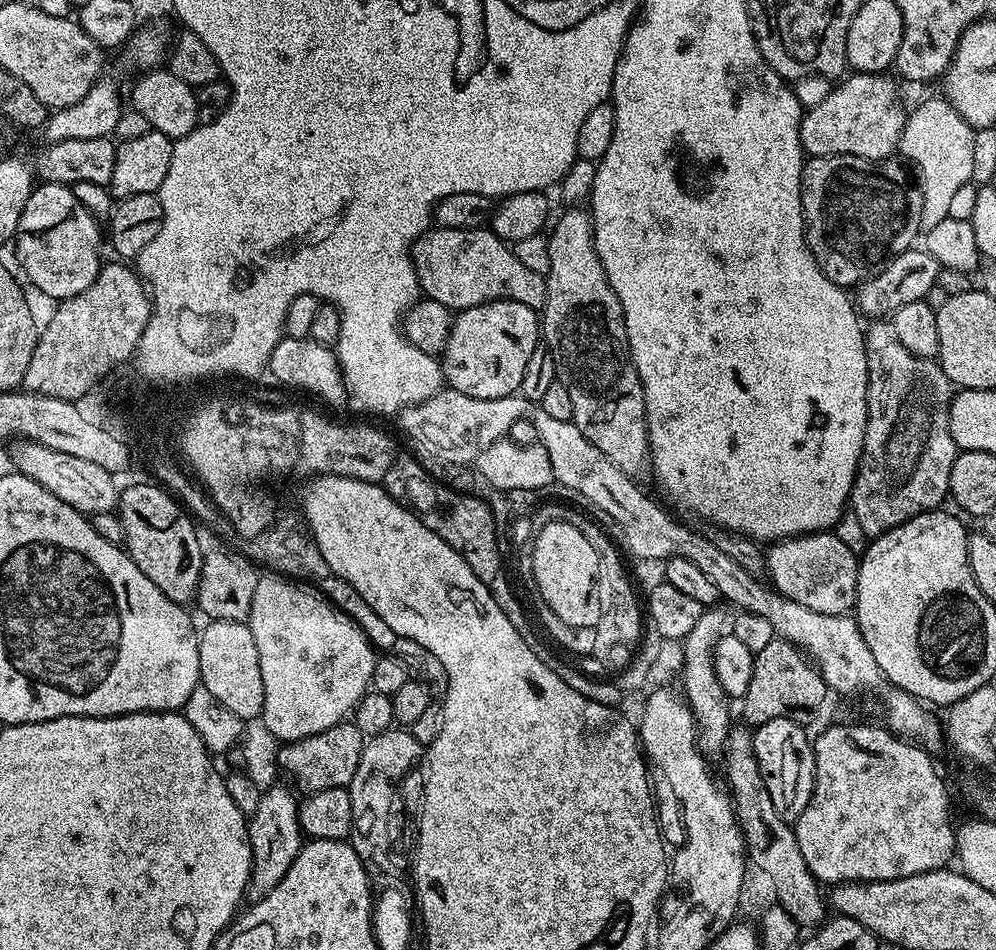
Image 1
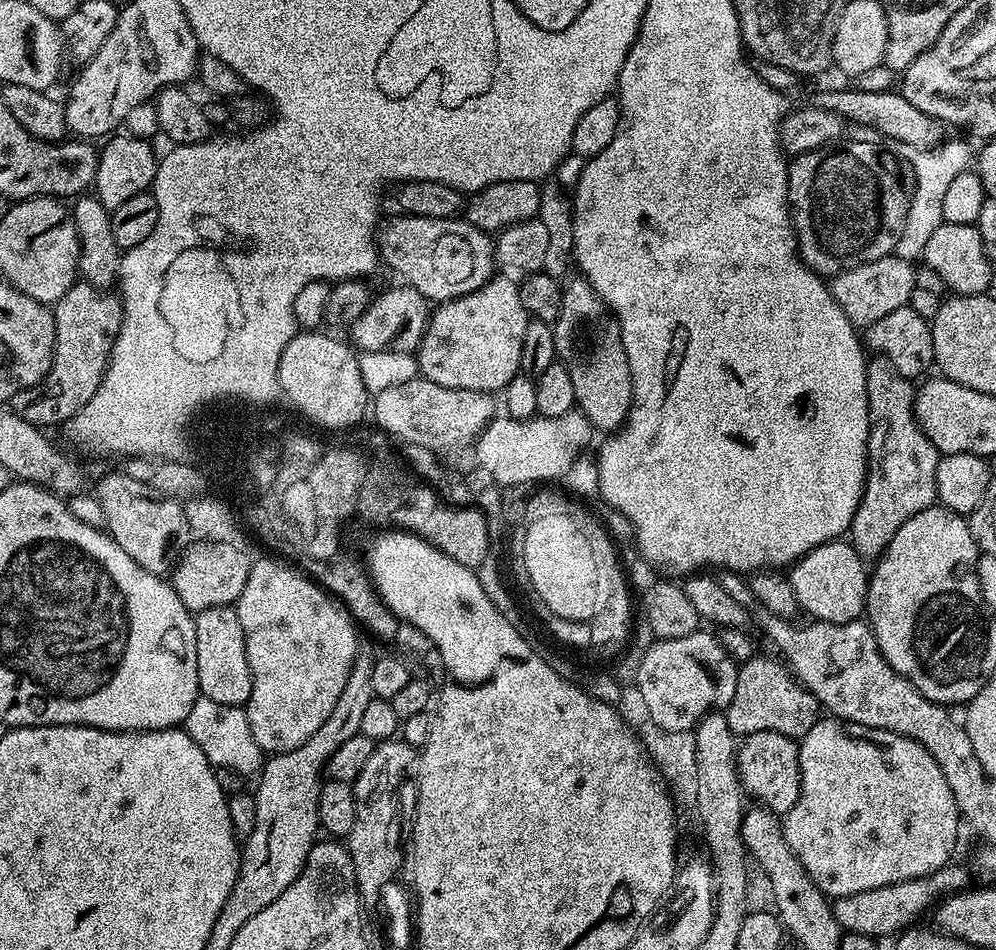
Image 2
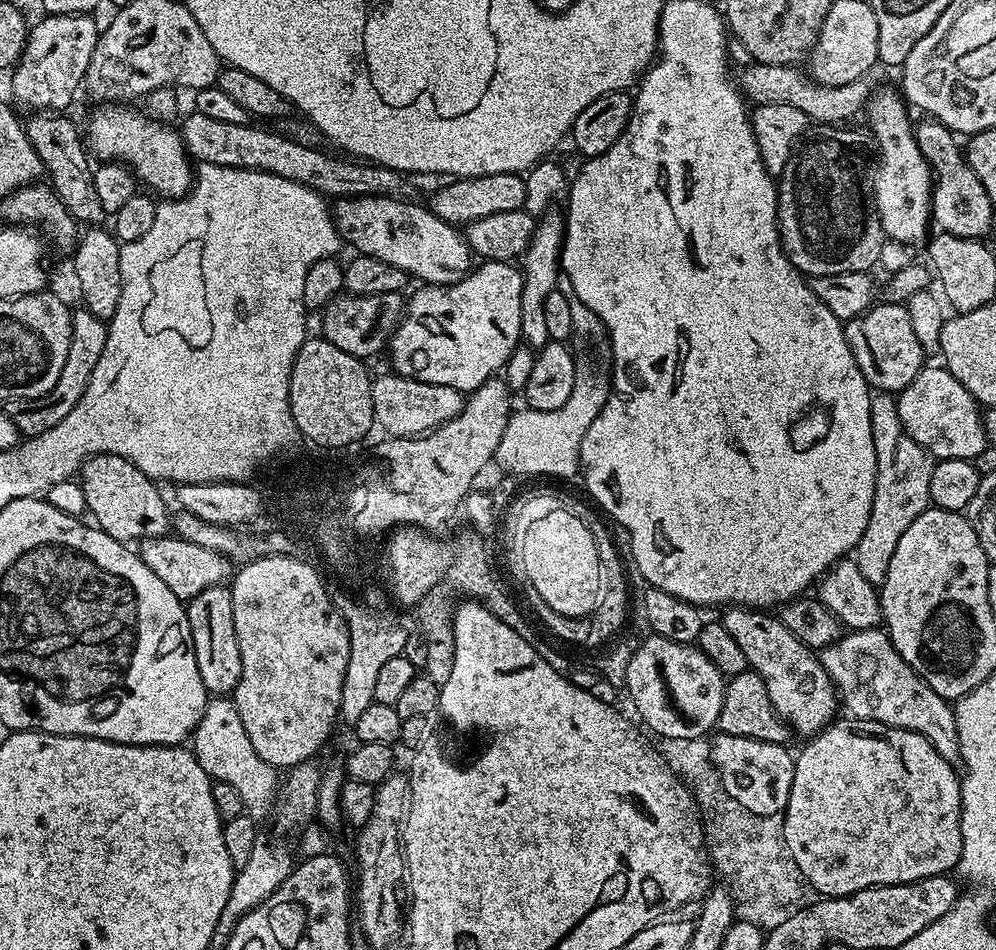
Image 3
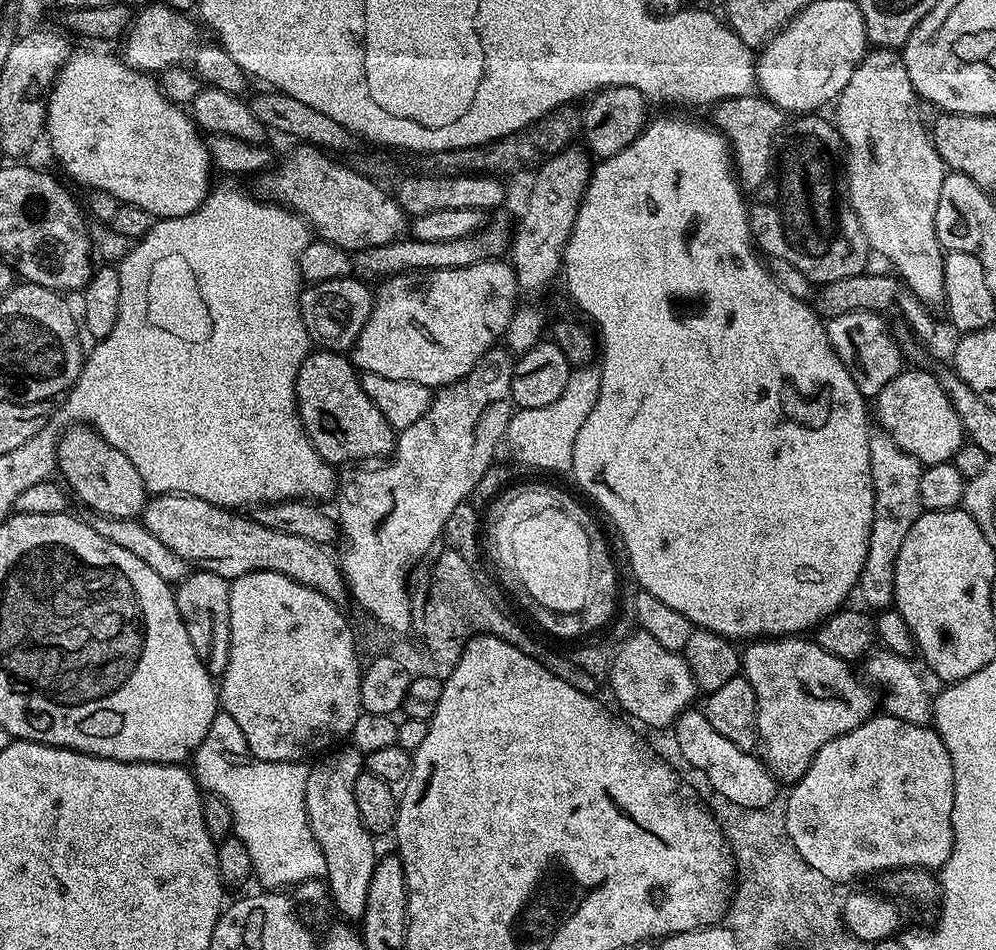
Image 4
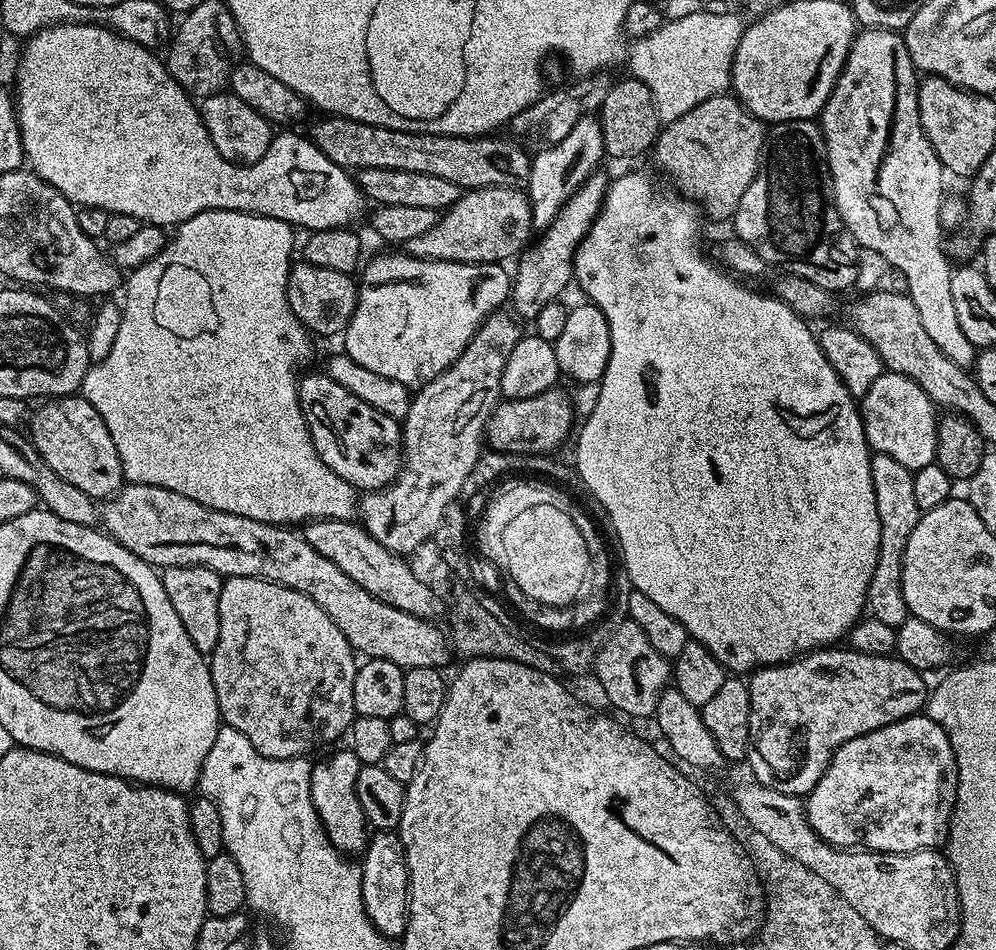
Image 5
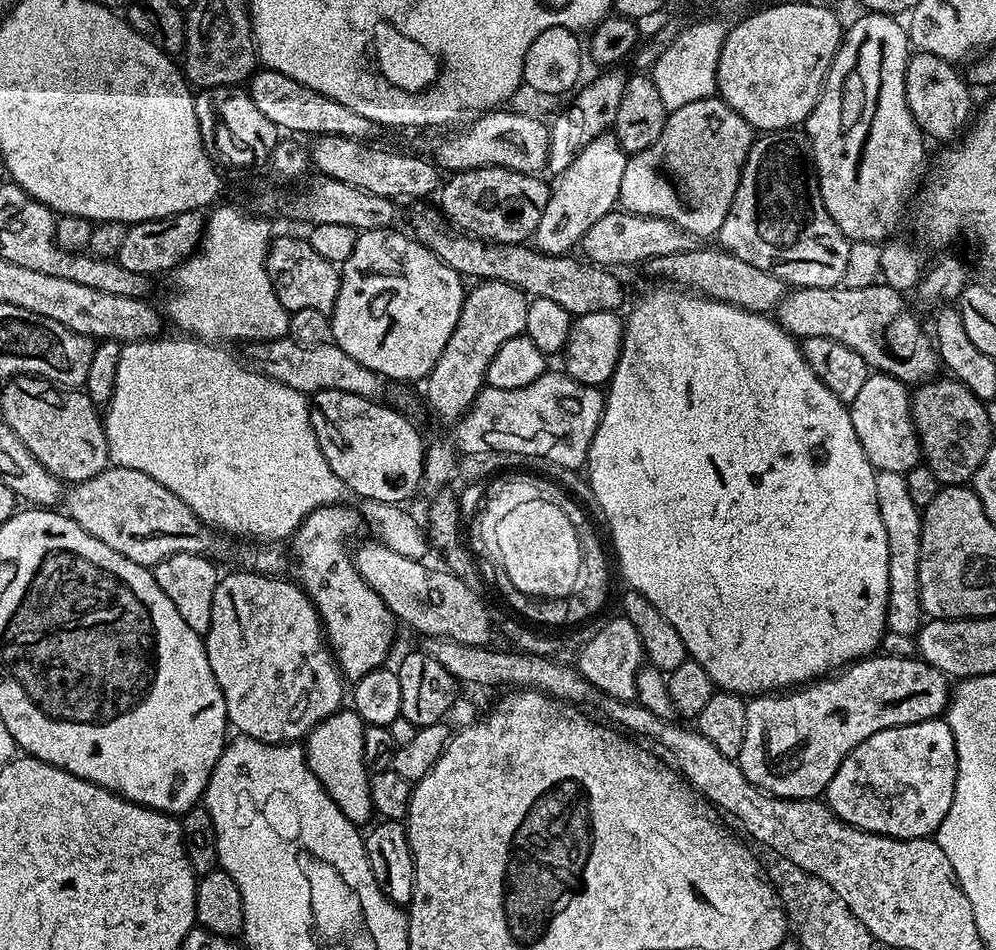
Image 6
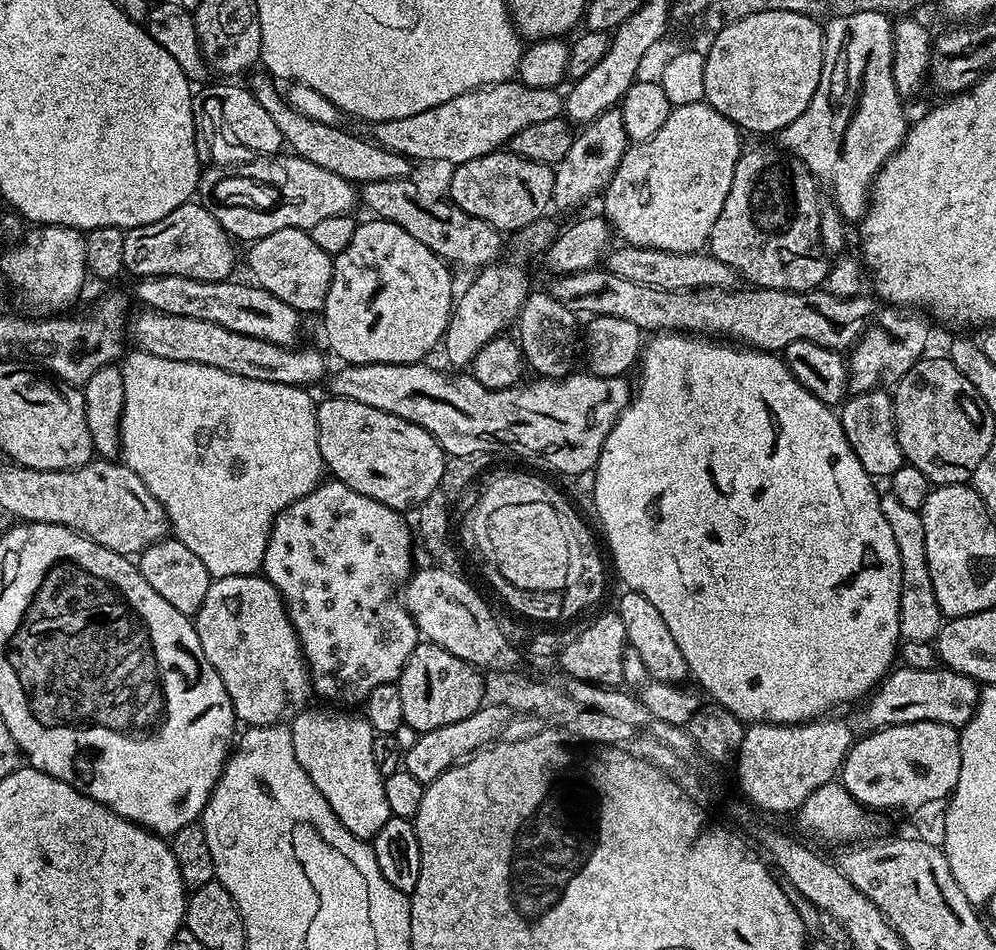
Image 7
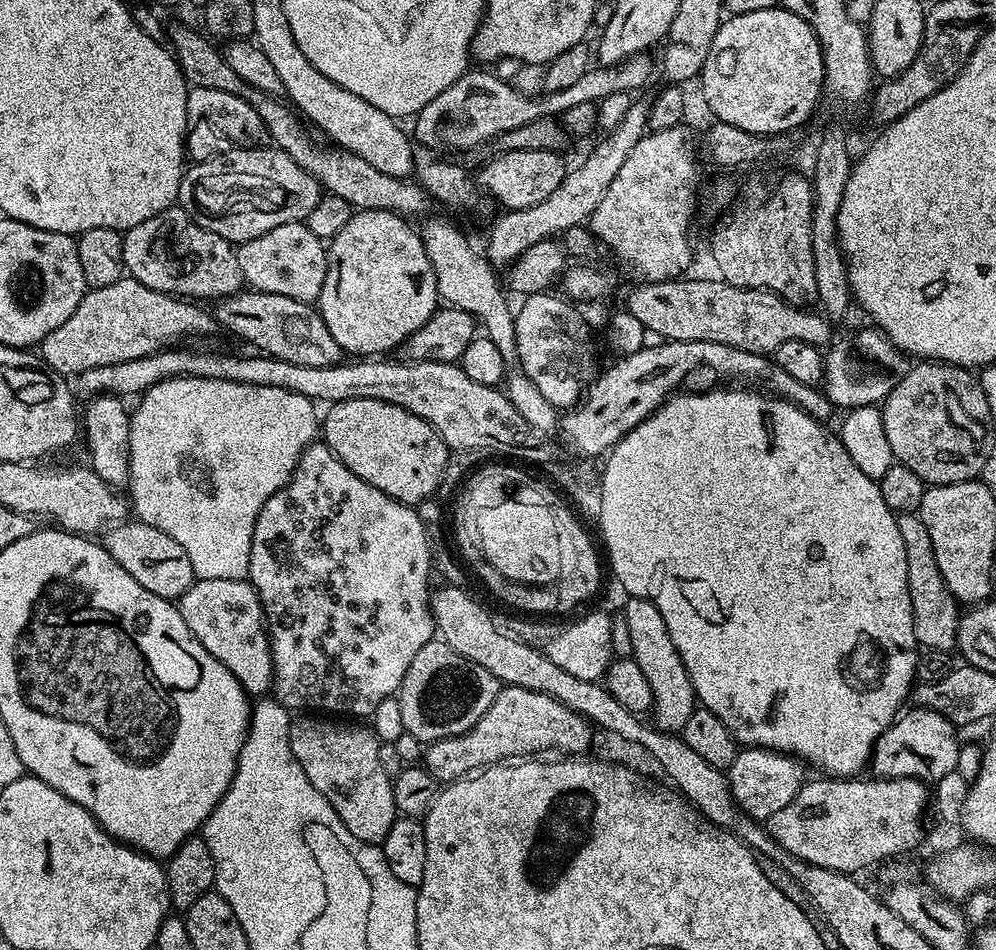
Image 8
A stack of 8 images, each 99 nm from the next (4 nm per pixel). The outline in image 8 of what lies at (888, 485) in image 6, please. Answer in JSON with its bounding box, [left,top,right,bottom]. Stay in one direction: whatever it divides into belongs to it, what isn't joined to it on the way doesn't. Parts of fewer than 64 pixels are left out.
[897,512,962,653]

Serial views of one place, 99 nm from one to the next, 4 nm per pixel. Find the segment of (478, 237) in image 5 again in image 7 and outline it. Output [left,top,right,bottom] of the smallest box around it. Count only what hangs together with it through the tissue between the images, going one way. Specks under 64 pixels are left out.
[448,150,554,234]

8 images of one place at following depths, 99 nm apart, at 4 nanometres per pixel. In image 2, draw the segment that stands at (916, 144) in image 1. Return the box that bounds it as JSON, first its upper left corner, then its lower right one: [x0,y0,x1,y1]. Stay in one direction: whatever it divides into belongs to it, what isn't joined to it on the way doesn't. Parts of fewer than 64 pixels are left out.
[894,138,969,262]

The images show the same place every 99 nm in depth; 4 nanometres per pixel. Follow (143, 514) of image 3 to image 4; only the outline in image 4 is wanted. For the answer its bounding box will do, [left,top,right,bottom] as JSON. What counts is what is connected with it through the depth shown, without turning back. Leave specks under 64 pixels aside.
[54,428,146,520]

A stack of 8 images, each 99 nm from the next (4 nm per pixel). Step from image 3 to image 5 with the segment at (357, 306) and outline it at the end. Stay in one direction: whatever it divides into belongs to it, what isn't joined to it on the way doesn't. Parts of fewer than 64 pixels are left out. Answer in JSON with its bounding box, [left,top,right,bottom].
[288,262,357,337]

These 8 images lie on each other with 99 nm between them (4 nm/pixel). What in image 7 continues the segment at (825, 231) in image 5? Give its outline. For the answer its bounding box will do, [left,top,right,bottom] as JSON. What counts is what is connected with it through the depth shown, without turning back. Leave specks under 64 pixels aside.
[707,147,830,292]

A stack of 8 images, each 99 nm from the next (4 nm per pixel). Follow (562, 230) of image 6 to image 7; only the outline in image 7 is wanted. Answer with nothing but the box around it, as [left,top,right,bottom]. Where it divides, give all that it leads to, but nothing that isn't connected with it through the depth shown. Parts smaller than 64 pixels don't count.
[553,107,630,208]

